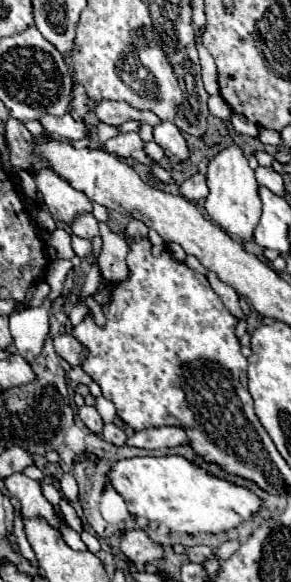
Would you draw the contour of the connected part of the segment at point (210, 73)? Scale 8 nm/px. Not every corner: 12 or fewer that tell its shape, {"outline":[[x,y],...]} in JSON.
{"outline":[[197,37],[203,83],[209,95],[219,93],[217,67]]}

